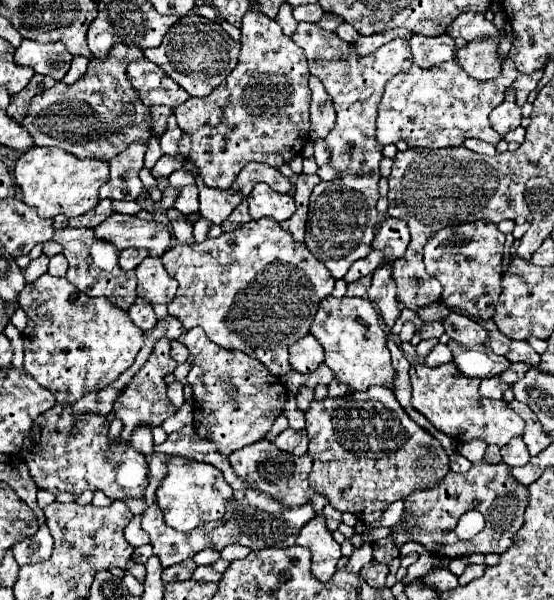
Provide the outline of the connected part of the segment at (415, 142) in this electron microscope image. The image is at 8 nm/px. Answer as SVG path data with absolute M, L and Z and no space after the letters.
M506 58L506 62L502 64L500 78L488 80L488 82L478 82L478 80L462 74L456 60L434 66L432 70L420 70L416 64L412 64L412 68L408 72L396 74L386 84L384 96L378 106L376 140L380 146L404 140L410 148L446 148L446 146L462 146L462 142L466 138L478 138L478 140L484 140L484 142L490 142L496 146L500 142L500 134L496 134L496 130L490 126L488 114L504 100L504 90L508 86L512 86L516 76L518 76L518 70L510 58Z

